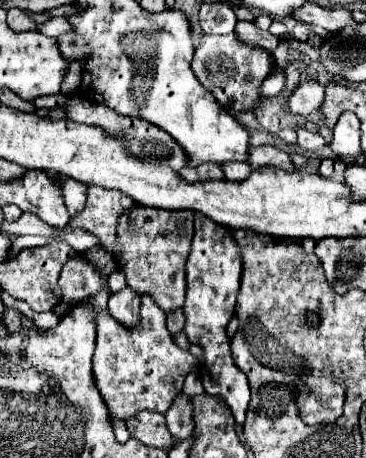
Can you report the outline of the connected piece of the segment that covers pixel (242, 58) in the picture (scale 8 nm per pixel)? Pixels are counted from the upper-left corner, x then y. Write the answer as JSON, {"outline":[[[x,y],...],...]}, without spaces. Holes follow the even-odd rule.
{"outline":[[[203,35],[201,45],[195,49],[195,57],[191,61],[191,69],[201,81],[201,85],[213,93],[213,97],[233,111],[245,111],[253,109],[253,105],[259,101],[259,85],[263,79],[273,71],[273,59],[267,51],[243,47],[237,43],[235,35]],[[251,77],[253,83],[245,83],[245,79]]]}

